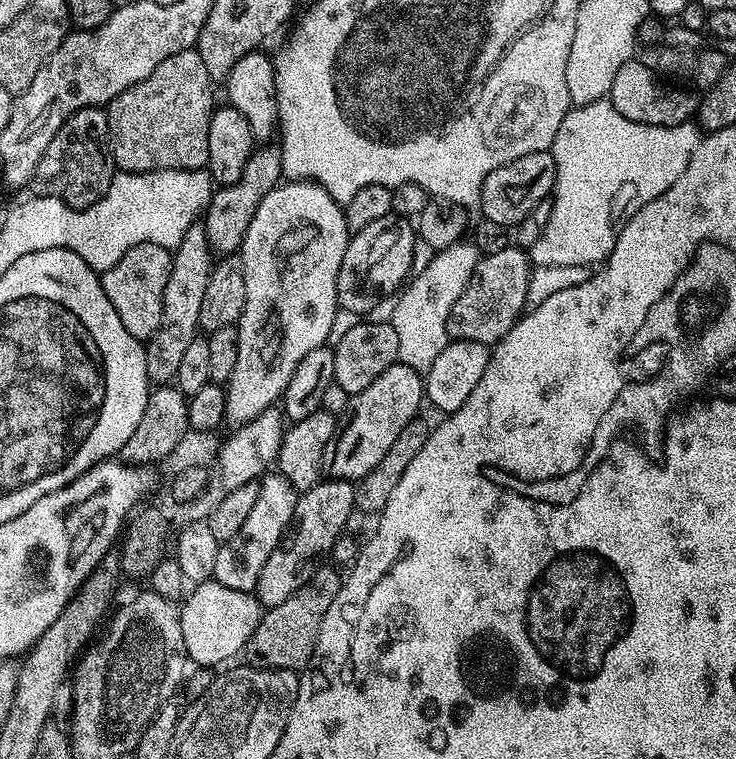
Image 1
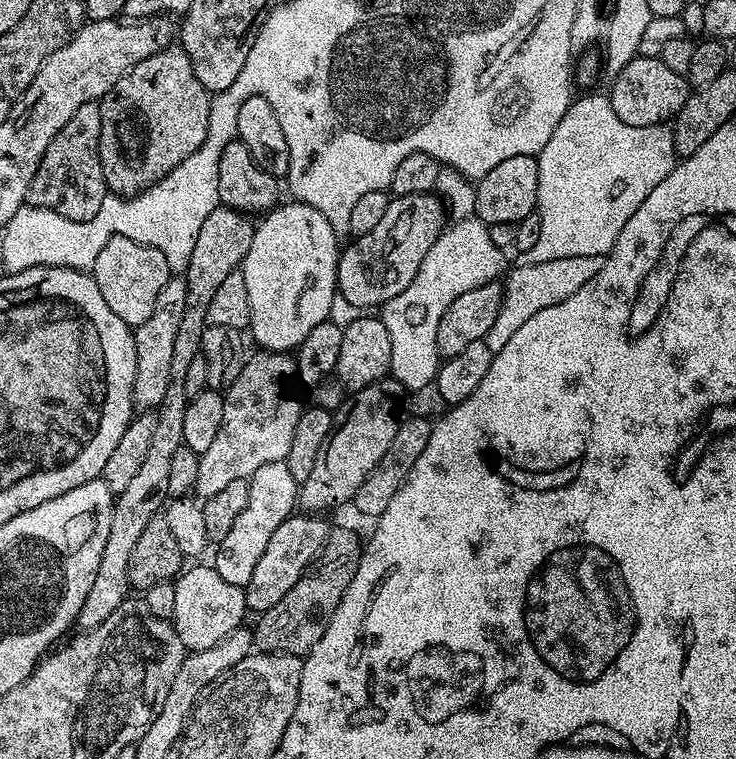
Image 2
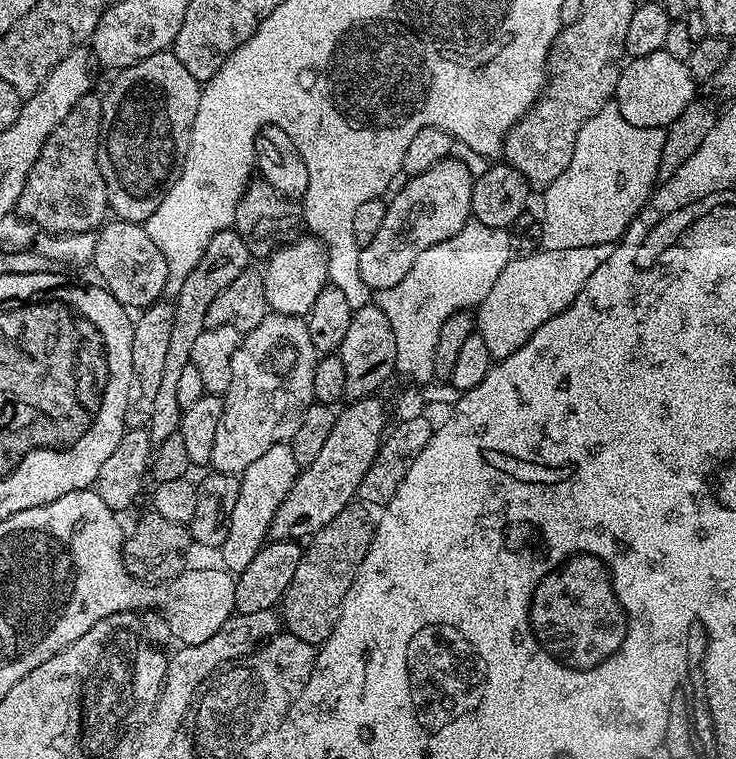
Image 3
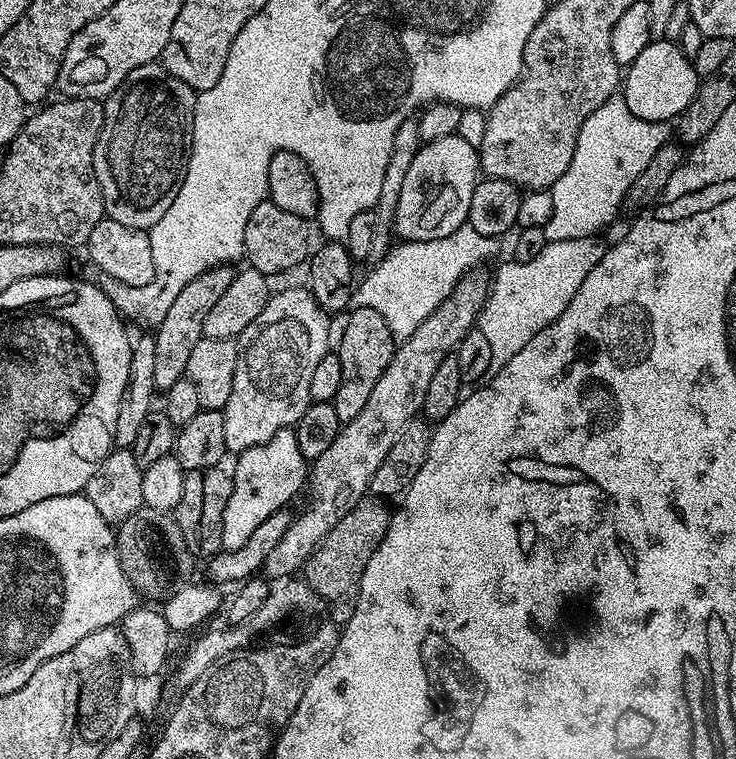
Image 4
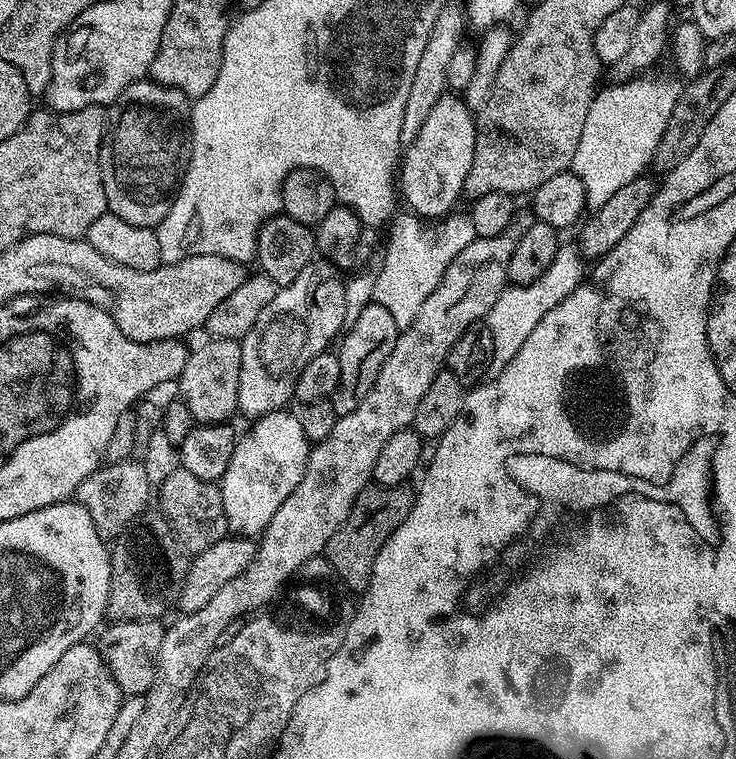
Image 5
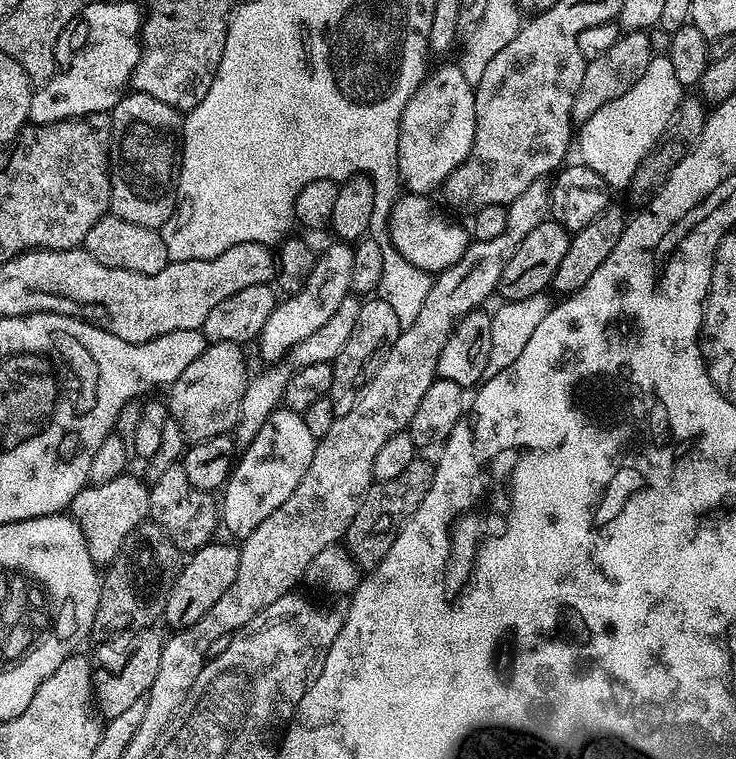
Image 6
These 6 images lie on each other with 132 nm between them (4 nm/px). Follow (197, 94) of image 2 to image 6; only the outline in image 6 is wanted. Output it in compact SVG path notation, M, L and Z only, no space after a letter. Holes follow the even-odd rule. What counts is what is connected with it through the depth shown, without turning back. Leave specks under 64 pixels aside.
M132 90L112 107L111 211L126 222L163 229L178 203L184 116L174 106Z

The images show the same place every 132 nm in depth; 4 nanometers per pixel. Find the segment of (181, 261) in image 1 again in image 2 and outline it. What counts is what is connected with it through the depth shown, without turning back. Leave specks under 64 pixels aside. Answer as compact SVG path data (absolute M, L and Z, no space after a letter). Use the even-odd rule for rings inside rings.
M169 275L162 294L154 306L154 314L134 329L136 338L136 369L132 387L132 407L140 412L152 412L166 398L166 386L170 386L170 366L174 355L174 338L182 323L182 310L186 310L186 282L183 275Z

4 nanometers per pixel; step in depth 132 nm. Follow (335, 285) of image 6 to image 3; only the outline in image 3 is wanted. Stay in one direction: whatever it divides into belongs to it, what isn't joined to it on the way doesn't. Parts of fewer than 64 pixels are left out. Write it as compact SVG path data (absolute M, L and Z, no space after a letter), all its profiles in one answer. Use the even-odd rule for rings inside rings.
M269 311L268 315L254 326L254 330L243 333L238 350L234 350L231 364L232 377L224 396L222 422L218 422L218 438L214 438L214 454L211 467L218 472L239 474L246 470L270 446L291 441L294 430L302 422L302 414L313 404L314 366L318 353L314 342L310 342L308 321L303 316L287 316Z

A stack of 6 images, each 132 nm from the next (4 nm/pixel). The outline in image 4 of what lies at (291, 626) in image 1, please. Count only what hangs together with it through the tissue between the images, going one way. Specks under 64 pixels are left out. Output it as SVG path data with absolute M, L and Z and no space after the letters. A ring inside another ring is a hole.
M371 494L359 500L353 508L349 508L342 522L338 522L338 526L334 526L334 530L330 530L330 534L322 538L322 542L302 569L303 579L314 586L327 608L329 604L328 612L337 620L337 625L343 626L351 618L356 595L360 593L366 562L370 562L374 550L378 550L392 521L392 512L384 504L387 503L383 499Z

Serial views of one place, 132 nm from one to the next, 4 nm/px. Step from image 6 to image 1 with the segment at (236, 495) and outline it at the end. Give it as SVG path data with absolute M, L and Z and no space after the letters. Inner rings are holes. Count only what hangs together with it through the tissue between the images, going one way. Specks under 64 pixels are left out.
M272 470L259 479L260 489L246 523L234 538L223 541L218 550L218 559L214 561L214 578L222 586L230 586L230 590L242 590L255 593L258 574L262 574L262 566L266 566L270 554L274 554L274 546L282 538L288 528L290 518L294 514L296 488L286 482L286 478L279 471Z

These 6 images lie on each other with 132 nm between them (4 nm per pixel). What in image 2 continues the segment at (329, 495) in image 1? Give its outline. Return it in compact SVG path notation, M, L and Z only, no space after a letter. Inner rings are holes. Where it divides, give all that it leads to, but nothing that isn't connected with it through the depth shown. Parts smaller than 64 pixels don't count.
M293 514L274 530L262 558L258 558L258 566L254 566L254 575L244 587L244 607L249 613L259 614L270 610L270 606L278 606L290 586L294 586L294 582L298 582L298 578L302 578L305 570L316 561L330 531L330 524L324 519L320 514Z

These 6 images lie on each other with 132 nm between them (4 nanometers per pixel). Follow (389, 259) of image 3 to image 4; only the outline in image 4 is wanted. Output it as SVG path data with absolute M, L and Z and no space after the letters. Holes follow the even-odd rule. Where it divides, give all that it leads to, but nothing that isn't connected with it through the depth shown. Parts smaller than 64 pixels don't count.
M460 135L421 143L402 182L402 194L398 194L396 217L392 223L395 235L406 241L433 240L454 234L454 230L467 221L470 198L474 198L479 172L478 148L464 141Z

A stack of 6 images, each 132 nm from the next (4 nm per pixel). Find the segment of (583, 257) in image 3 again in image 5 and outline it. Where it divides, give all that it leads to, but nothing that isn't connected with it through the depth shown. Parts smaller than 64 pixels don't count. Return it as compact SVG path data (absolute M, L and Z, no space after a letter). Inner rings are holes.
M564 242L556 251L554 262L550 262L550 266L546 266L546 270L540 278L534 278L534 282L529 284L509 283L508 287L502 290L502 294L498 294L498 302L494 302L494 306L490 306L486 317L492 339L491 367L499 370L509 364L514 358L514 354L518 354L518 350L522 350L522 342L526 342L526 338L530 338L534 326L538 326L538 322L542 322L542 318L546 318L546 314L550 314L550 310L554 310L554 306L558 306L558 302L562 302L562 298L569 296L585 279L585 276L586 260L581 256L579 247L575 243Z

